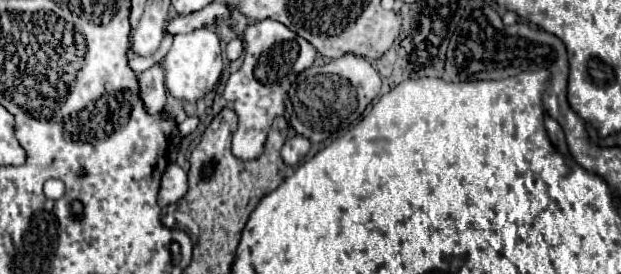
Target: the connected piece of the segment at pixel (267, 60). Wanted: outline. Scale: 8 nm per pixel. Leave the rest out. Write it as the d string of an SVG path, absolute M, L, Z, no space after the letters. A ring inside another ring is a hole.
M274 19L250 23L244 29L240 41L246 47L246 57L242 61L242 67L230 75L224 97L226 101L230 101L232 109L238 115L238 131L232 139L232 153L238 159L256 159L264 149L272 121L284 113L284 99L290 87L290 77L296 77L300 71L308 69L314 63L316 49L306 39Z

